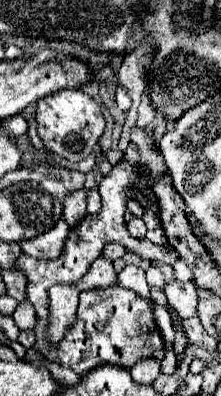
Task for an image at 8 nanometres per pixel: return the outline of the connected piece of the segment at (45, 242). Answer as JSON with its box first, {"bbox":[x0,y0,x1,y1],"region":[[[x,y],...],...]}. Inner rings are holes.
{"bbox":[21,219,72,259],"region":[[[60,219],[54,225],[54,229],[50,229],[48,233],[42,233],[42,237],[21,241],[22,253],[36,257],[36,259],[58,259],[64,251],[70,229],[72,227],[64,219]]]}

